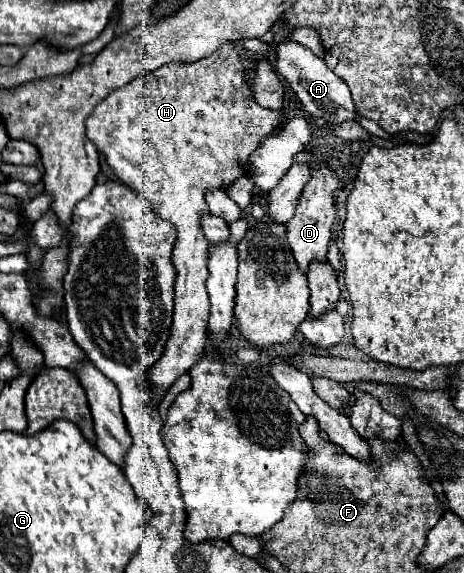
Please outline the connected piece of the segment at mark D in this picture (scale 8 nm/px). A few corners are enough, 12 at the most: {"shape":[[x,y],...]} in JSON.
{"shape":[[318,165],[288,227],[288,245],[306,273],[326,261],[338,179]]}

